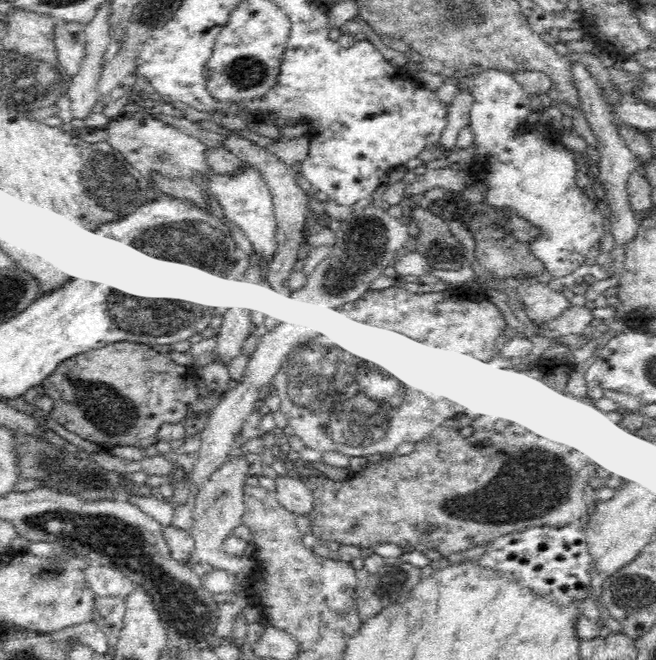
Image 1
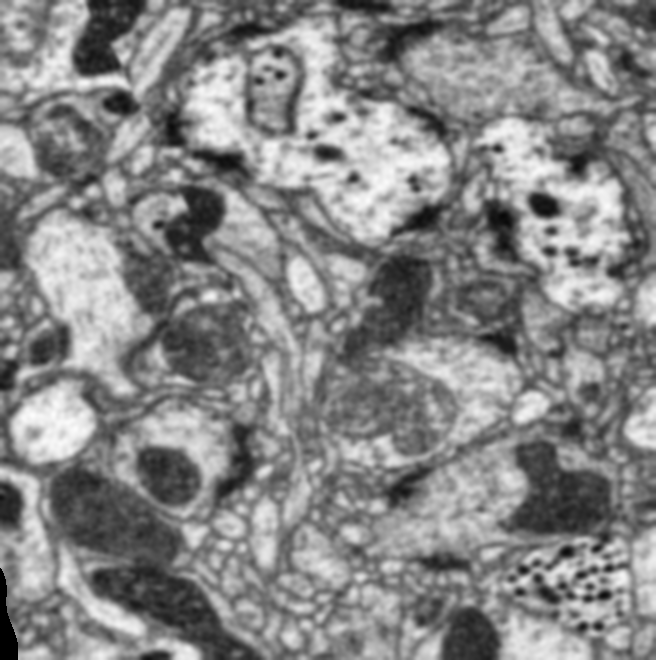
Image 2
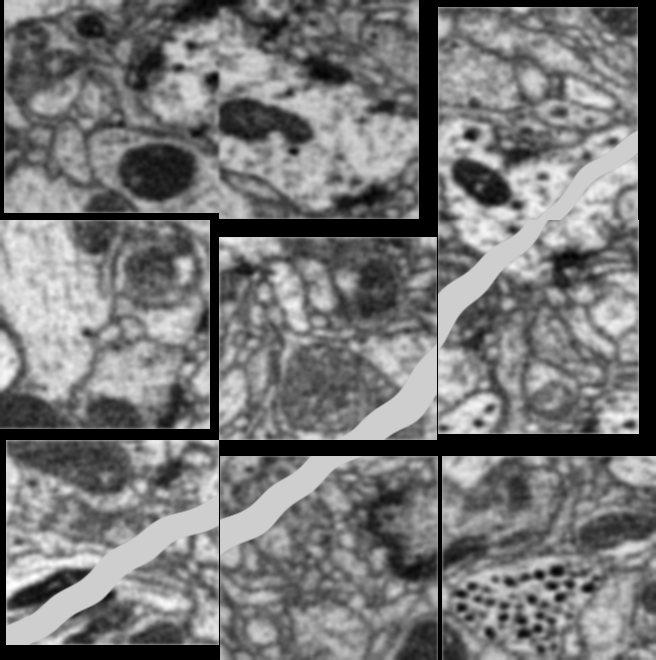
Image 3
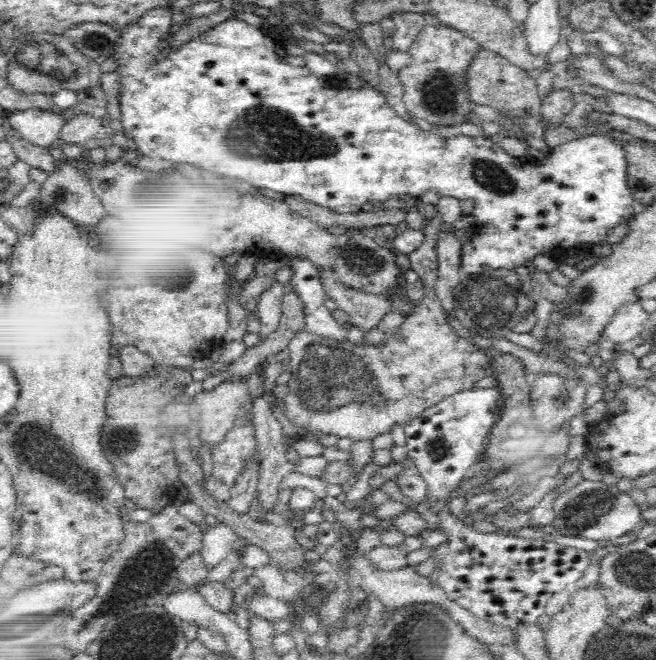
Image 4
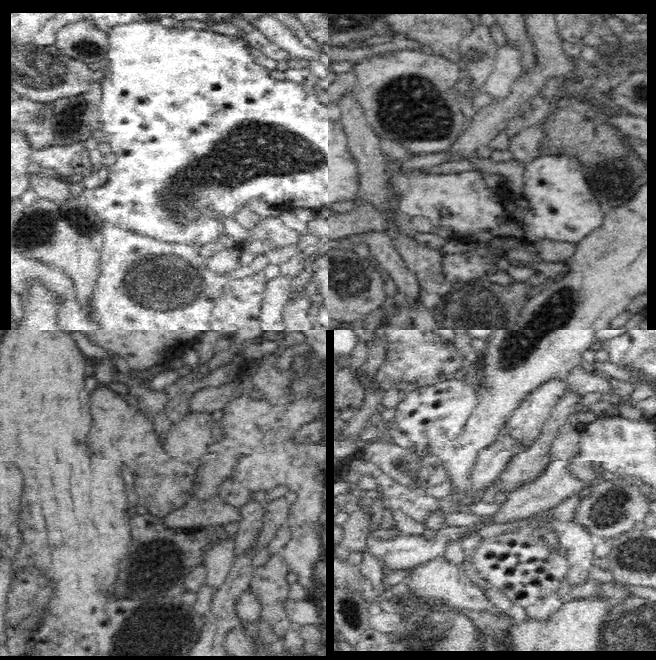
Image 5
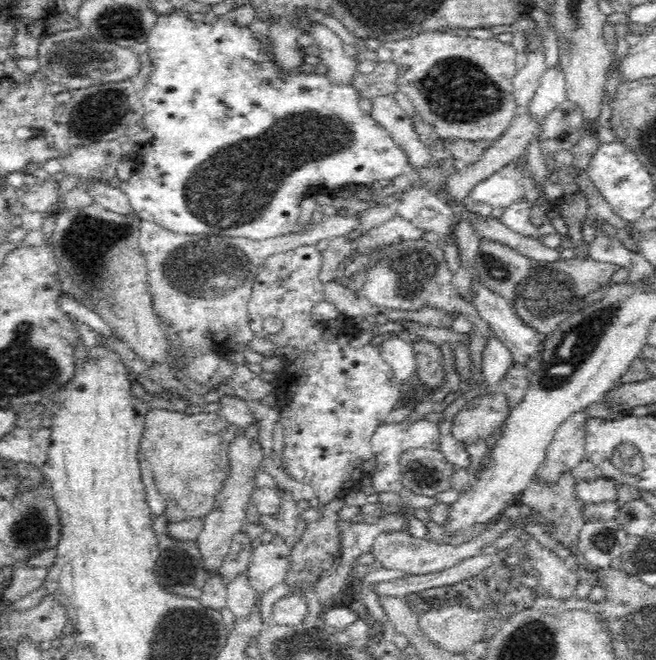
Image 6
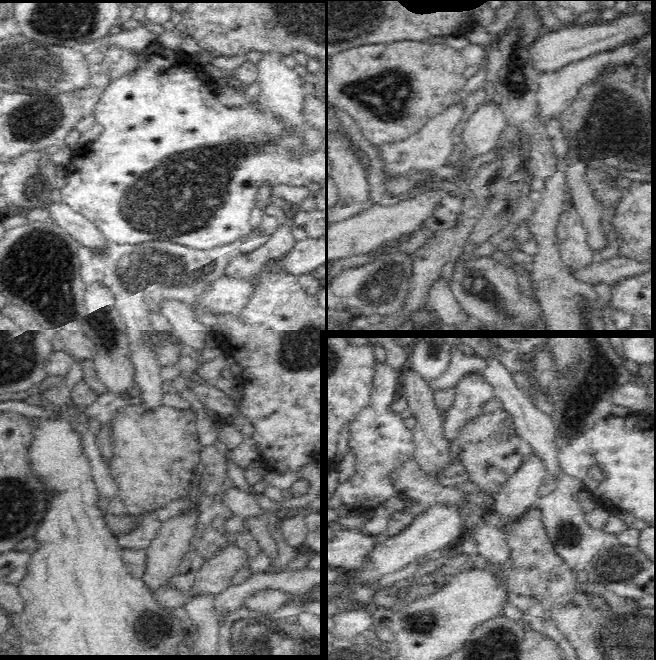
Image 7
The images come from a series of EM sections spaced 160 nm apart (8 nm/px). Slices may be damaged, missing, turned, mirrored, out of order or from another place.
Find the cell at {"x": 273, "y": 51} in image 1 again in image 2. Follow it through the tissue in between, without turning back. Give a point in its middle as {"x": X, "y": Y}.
{"x": 273, "y": 75}

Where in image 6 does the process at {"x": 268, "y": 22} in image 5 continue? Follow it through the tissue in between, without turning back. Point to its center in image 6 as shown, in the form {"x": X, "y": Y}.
{"x": 341, "y": 69}

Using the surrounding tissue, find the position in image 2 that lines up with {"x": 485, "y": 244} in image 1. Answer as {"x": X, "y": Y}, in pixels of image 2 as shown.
{"x": 518, "y": 285}

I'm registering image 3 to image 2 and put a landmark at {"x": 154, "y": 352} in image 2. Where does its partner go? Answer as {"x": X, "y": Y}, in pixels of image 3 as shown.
{"x": 97, "y": 279}

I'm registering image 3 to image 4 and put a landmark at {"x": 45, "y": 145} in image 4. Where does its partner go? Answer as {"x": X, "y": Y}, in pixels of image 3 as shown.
{"x": 39, "y": 126}

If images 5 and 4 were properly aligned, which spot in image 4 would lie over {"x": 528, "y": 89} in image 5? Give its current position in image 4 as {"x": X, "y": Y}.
{"x": 554, "y": 76}

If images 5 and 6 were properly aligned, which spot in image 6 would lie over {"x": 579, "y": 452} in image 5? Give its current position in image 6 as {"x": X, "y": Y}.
{"x": 631, "y": 456}

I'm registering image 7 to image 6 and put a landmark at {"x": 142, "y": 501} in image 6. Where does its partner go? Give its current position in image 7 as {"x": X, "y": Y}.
{"x": 107, "y": 490}

